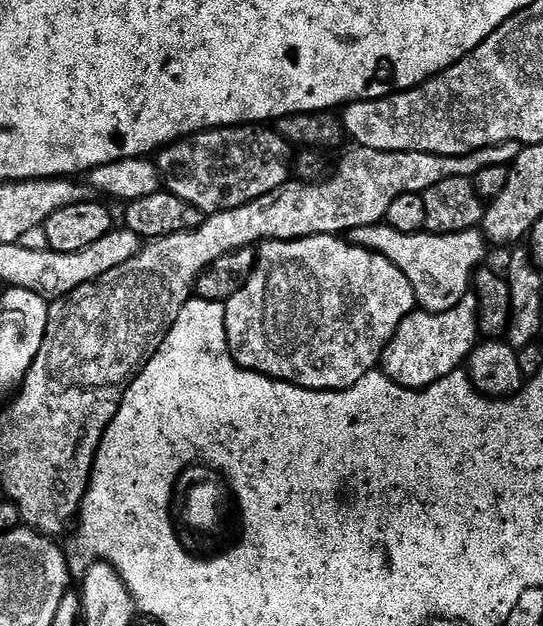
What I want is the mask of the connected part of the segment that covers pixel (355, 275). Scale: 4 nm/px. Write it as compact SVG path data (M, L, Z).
M315 234L309 238L266 242L259 247L254 272L241 290L234 292L234 296L230 296L230 300L224 303L224 327L228 350L243 370L252 370L255 374L264 374L267 378L276 379L277 382L289 382L307 390L345 390L358 384L362 376L381 365L386 344L390 344L394 332L398 332L398 324L402 324L404 317L416 309L416 297L414 288L410 288L410 280L406 280L406 276L402 276L402 272L398 272L398 268L394 268L394 264L386 260L386 256L355 246L351 240L334 234Z

